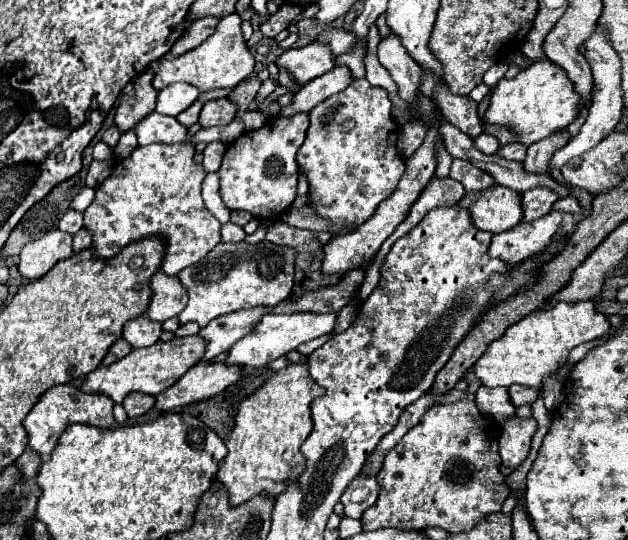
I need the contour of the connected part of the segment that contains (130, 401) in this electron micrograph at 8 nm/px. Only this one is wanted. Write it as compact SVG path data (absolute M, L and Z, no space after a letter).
M130 393L130 397L124 399L122 405L124 405L128 417L134 419L138 415L144 415L148 409L152 409L154 397L152 395L146 395L146 393Z

